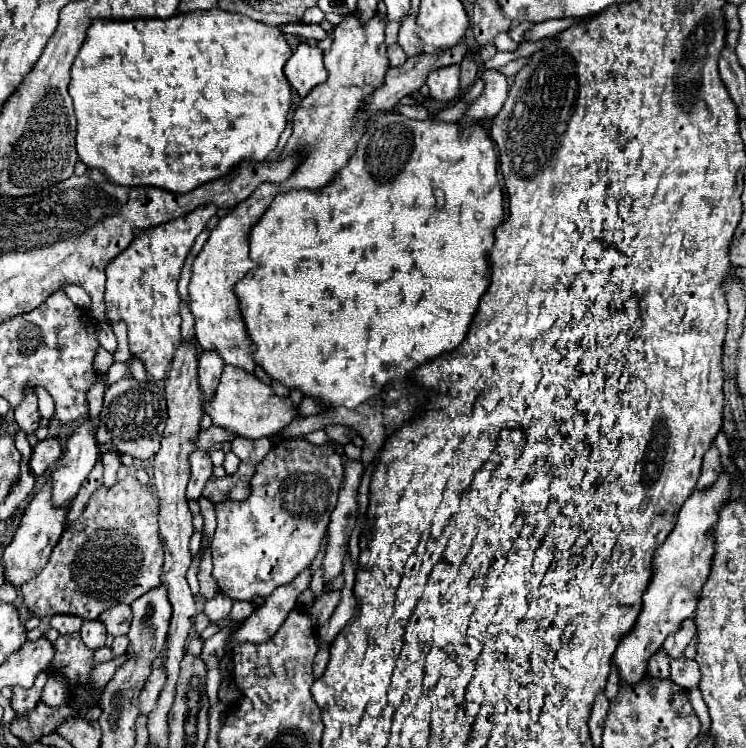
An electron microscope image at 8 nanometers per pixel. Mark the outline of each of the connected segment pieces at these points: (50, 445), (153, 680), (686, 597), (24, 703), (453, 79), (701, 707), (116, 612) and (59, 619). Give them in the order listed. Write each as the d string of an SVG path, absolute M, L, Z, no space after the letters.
M48 437L44 441L40 441L34 451L32 451L32 459L30 459L30 467L34 471L34 475L42 475L50 465L54 465L62 455L62 443L60 437Z
M156 667L152 669L152 675L148 677L142 693L140 693L140 703L142 703L142 713L150 713L156 707L158 695L162 691L162 685L166 685L166 669Z
M722 473L718 483L706 491L694 491L678 513L678 521L668 539L656 549L654 555L654 575L644 593L644 607L634 625L634 629L620 641L612 665L616 667L620 681L628 685L636 685L646 675L646 665L650 655L654 655L664 639L680 629L682 621L692 617L698 605L698 597L702 585L706 583L712 557L714 557L714 523L718 519L720 505L730 497L730 477Z
M38 673L36 675L36 681L30 689L24 689L24 687L14 687L14 695L10 699L10 705L14 709L14 713L20 717L20 715L26 715L30 713L38 703L40 703L40 695L42 695L42 689L48 681L48 673Z
M448 65L442 69L434 69L428 75L428 89L434 101L448 101L458 95L458 79L460 79L460 65Z
M692 689L692 691L690 691L690 701L692 701L692 707L694 707L696 715L698 715L700 721L702 721L702 731L708 729L710 717L708 717L708 709L706 709L706 703L704 703L704 699L702 699L700 689Z
M118 603L118 605L112 605L106 611L102 611L102 615L98 619L106 625L108 635L118 637L118 635L126 635L128 633L130 619L132 619L132 611L130 611L128 605Z
M54 615L50 621L50 627L60 633L74 633L74 631L80 631L82 619L78 619L76 615Z

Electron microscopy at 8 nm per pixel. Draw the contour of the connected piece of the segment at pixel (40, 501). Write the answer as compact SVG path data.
M46 485L32 497L28 507L24 509L24 515L20 519L20 525L18 525L18 531L14 533L12 543L4 549L4 555L2 555L6 583L10 583L14 587L20 587L26 581L34 579L44 569L44 565L48 563L52 547L58 543L58 539L60 539L60 535L64 531L66 513L68 513L68 509L58 511L58 509L52 507L52 503L50 503L50 487L46 487Z

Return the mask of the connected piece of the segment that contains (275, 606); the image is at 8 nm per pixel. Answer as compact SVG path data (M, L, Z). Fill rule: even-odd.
M310 569L302 571L292 583L282 585L274 589L264 605L256 609L248 619L240 623L240 627L234 631L230 639L230 649L234 649L238 643L264 643L268 641L284 623L286 615L294 609L298 595L310 587Z

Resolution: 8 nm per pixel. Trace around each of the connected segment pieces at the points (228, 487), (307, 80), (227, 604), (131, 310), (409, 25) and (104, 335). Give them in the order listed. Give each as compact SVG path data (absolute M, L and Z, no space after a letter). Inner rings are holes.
M240 465L234 475L226 475L222 479L210 477L204 487L204 497L214 503L224 501L244 501L250 497L250 479L254 475L254 465Z
M300 43L284 67L284 75L300 97L306 97L312 87L326 79L324 53L316 45Z
M218 593L214 599L208 599L206 601L206 607L204 607L204 613L208 615L210 621L218 623L220 619L224 619L232 609L232 599L226 599L222 593Z
M202 205L184 217L140 231L148 233L148 239L138 239L140 235L136 235L130 247L106 265L106 317L110 323L126 323L130 353L144 363L146 371L154 379L166 377L168 365L180 343L180 295L176 291L176 283L182 263L194 239L214 213L214 205Z
M406 17L406 21L400 27L398 33L398 45L404 49L406 55L418 55L420 51L424 51L424 43L418 39L418 35L414 33L414 17Z
M100 323L98 329L96 329L96 337L98 337L98 343L100 343L106 351L110 351L110 353L116 351L116 335L114 335L110 323Z

